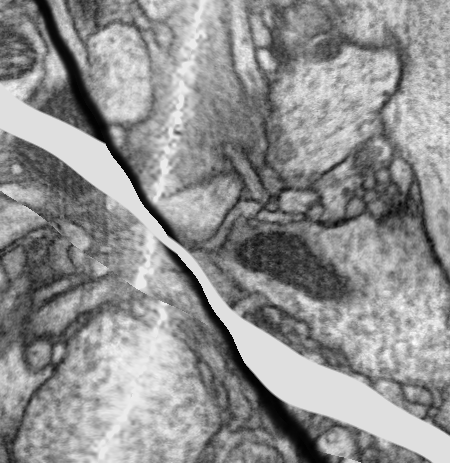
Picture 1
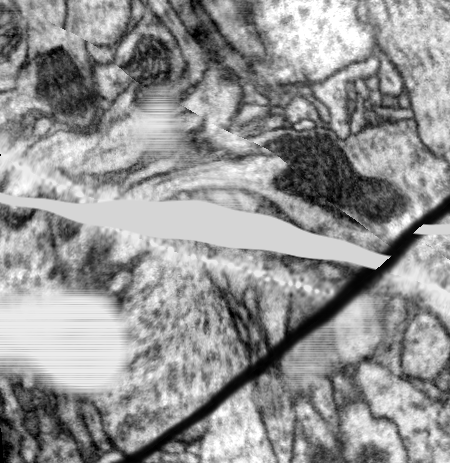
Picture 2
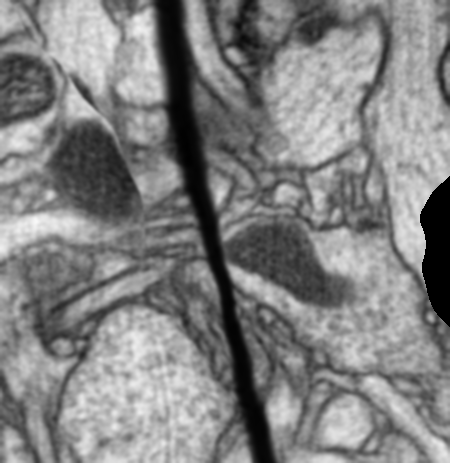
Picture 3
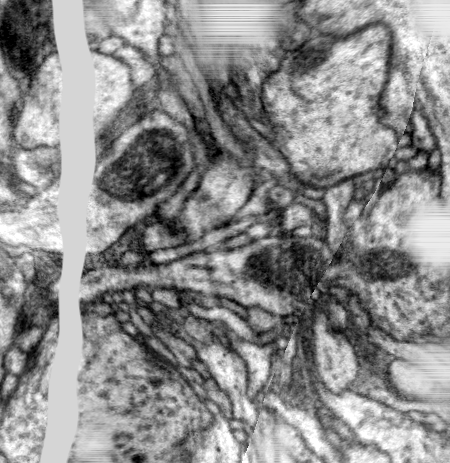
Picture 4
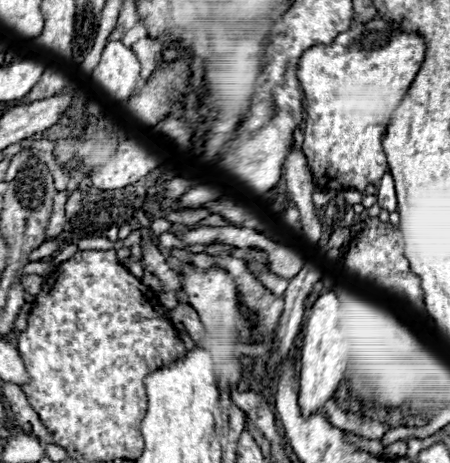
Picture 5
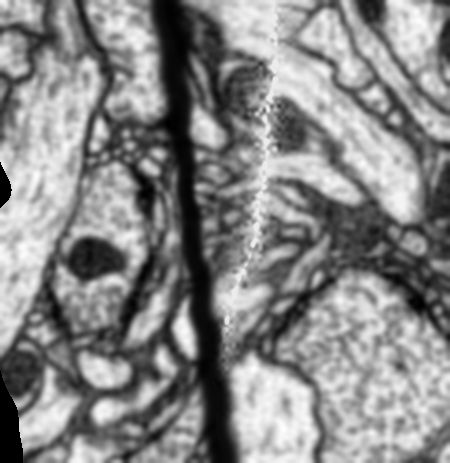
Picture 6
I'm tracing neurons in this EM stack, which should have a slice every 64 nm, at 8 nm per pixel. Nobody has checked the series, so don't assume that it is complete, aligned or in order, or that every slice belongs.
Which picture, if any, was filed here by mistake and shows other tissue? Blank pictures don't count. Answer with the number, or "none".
none

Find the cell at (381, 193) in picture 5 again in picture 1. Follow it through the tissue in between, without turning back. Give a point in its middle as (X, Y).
(402, 172)

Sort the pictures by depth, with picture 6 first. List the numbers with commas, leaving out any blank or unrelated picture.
6, 5, 4, 2, 3, 1

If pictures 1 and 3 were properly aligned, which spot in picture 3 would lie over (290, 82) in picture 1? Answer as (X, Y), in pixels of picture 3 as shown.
(271, 72)

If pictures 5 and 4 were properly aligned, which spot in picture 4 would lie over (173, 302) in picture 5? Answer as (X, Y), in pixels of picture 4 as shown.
(185, 365)

